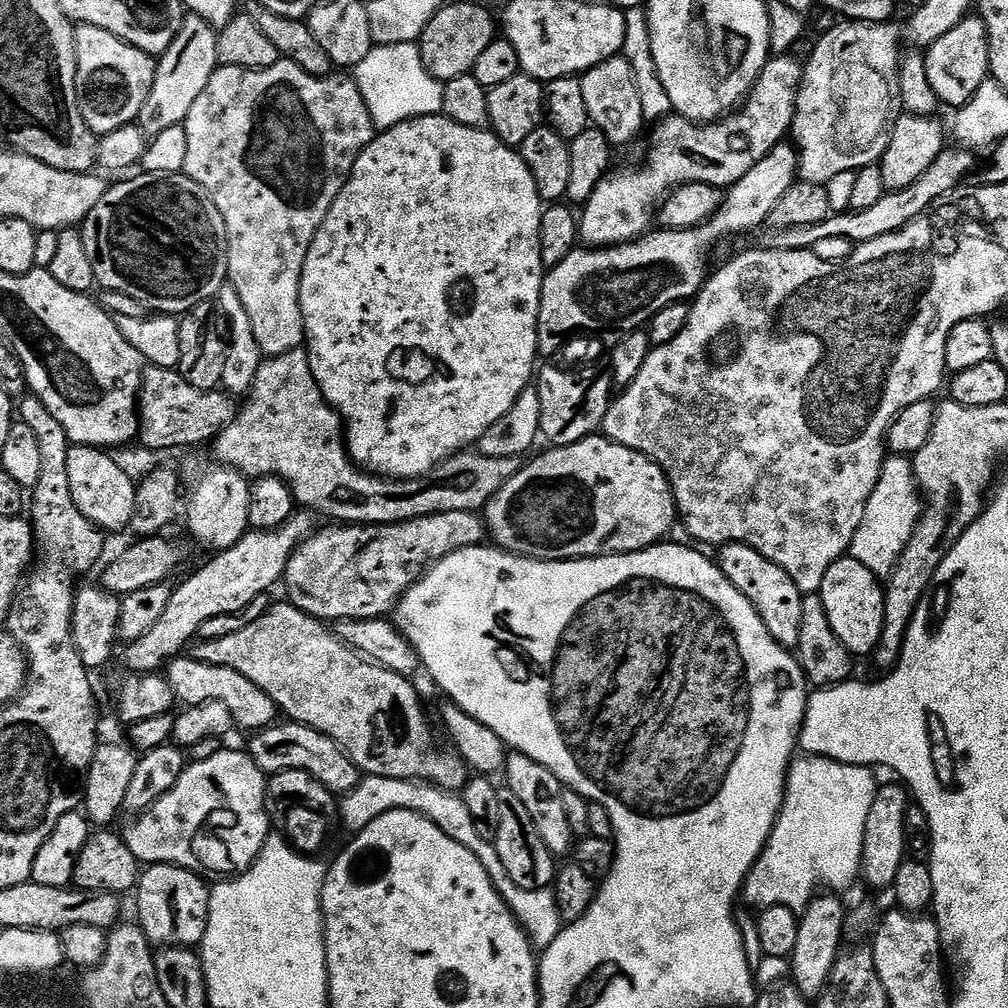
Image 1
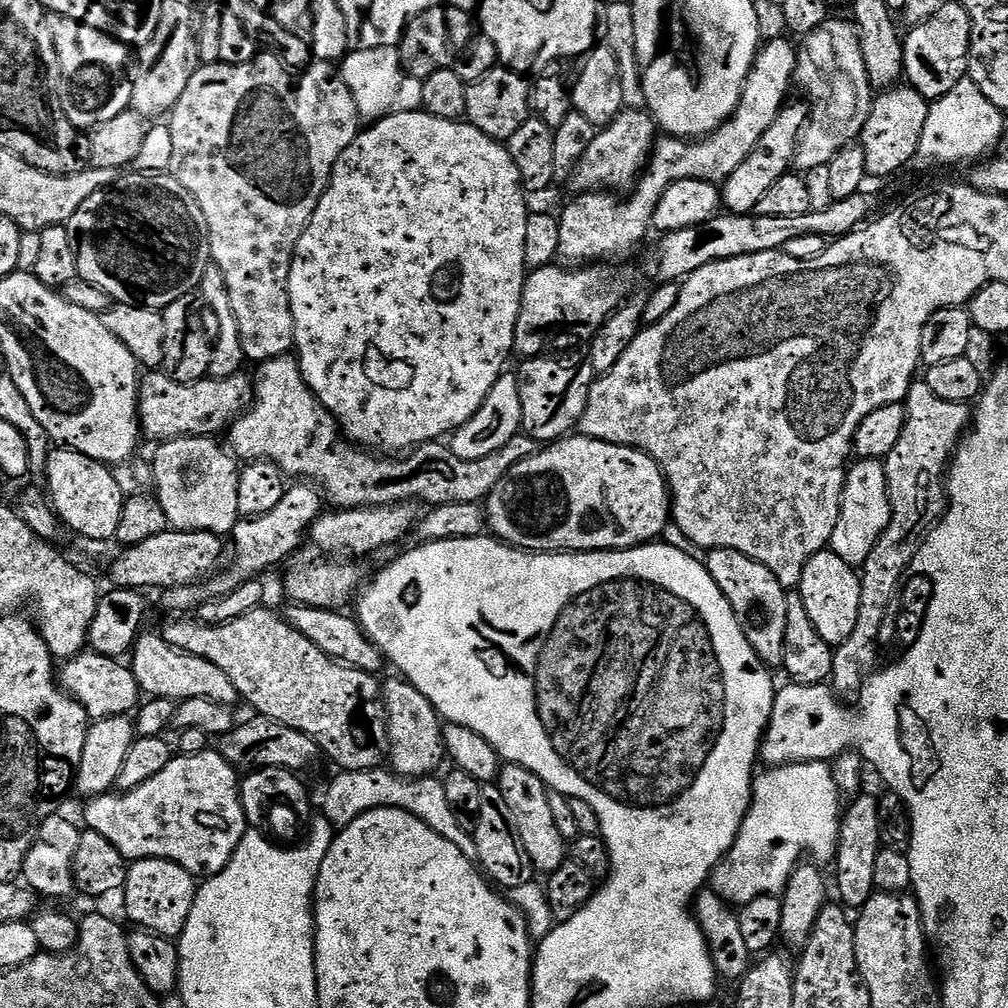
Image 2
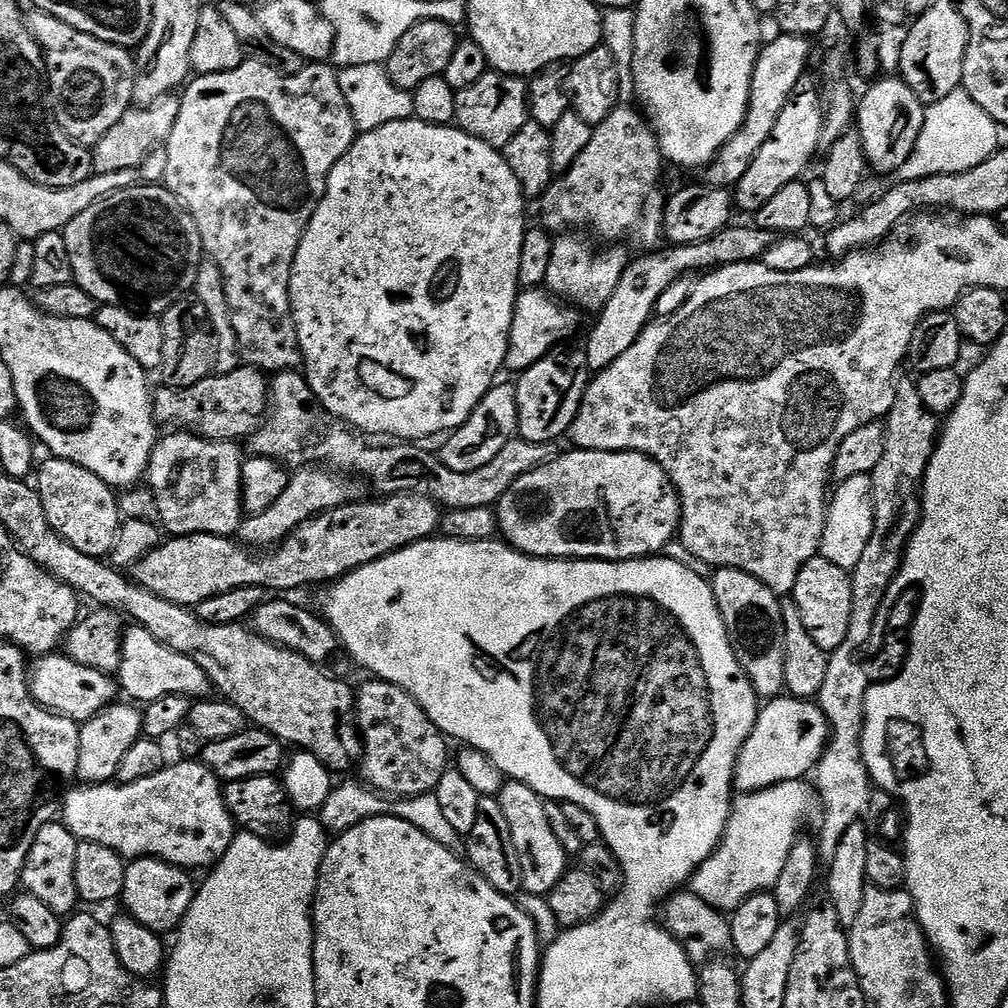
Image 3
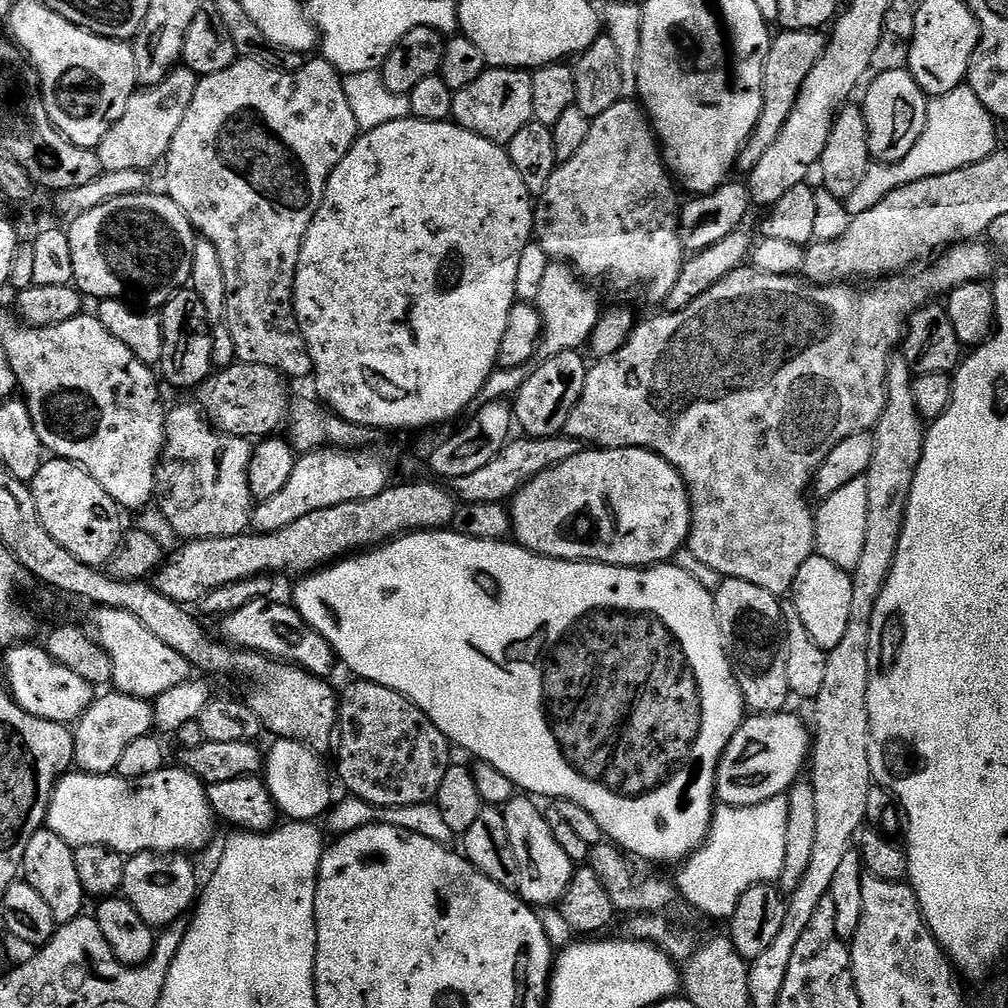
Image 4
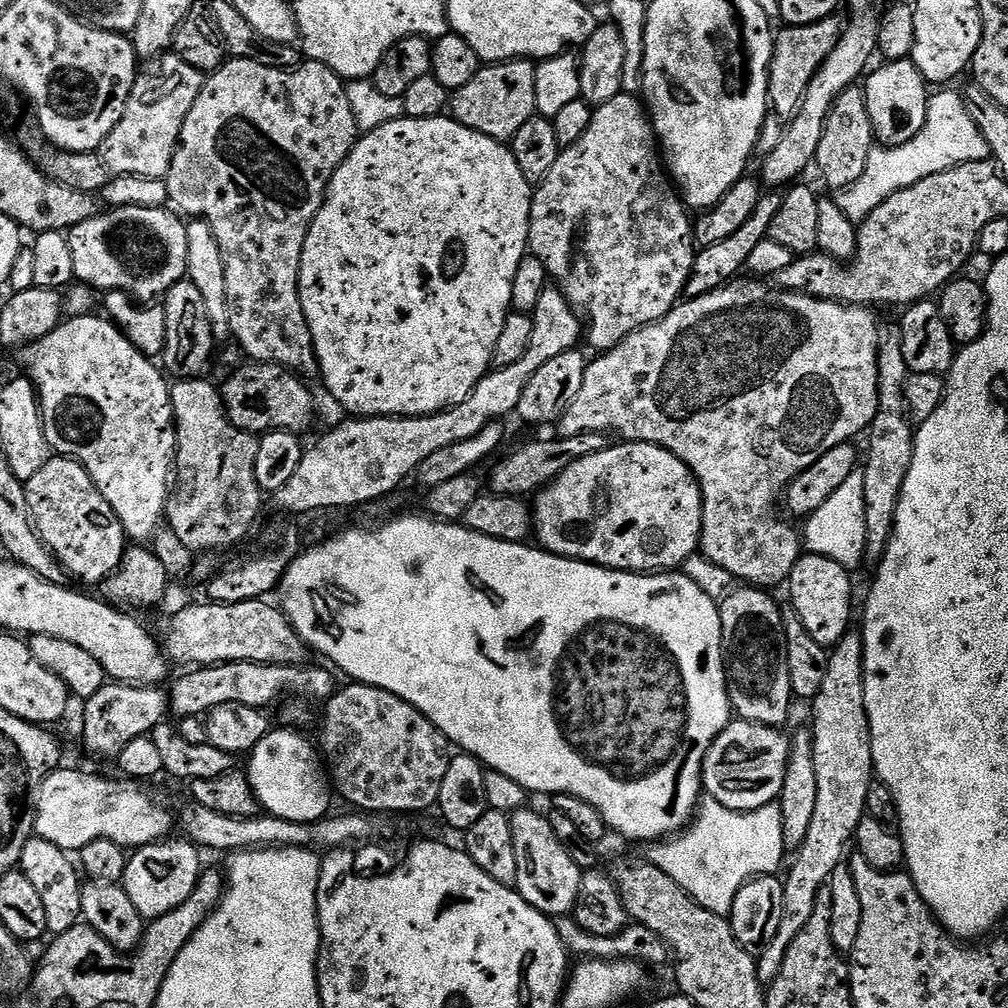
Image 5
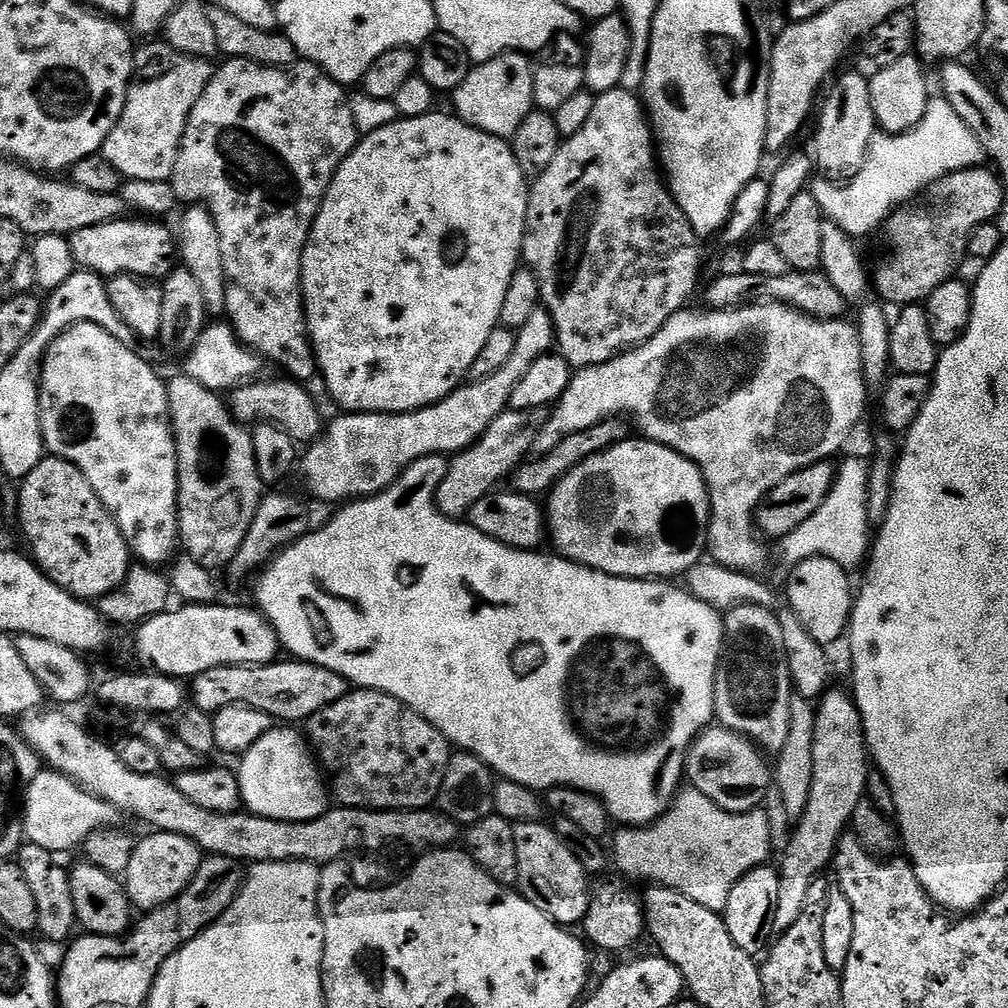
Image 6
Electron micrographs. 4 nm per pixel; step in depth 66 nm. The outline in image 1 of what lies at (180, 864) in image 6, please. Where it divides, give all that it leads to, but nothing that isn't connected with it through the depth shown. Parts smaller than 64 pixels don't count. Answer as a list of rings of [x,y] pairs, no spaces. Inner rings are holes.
[[[154,864],[140,873],[134,889],[140,929],[149,945],[195,949],[206,934],[210,888],[196,873],[177,864]]]

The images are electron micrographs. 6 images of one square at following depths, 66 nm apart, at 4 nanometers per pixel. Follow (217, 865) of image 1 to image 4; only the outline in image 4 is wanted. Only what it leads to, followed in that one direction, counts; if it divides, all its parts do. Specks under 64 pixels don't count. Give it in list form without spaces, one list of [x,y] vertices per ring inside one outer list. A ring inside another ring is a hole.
[[[166,766],[154,774],[139,776],[136,780],[129,780],[127,776],[119,774],[91,776],[89,772],[69,771],[56,783],[46,821],[49,830],[61,836],[73,850],[82,846],[106,846],[125,858],[134,857],[140,852],[200,852],[211,842],[216,824],[218,817],[208,801],[208,789],[204,781],[179,766]]]

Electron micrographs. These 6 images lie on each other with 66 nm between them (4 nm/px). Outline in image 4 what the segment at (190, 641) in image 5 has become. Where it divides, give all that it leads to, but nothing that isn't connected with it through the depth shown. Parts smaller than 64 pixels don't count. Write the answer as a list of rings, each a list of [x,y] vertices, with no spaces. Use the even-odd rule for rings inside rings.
[[[255,600],[250,602],[250,606],[242,606],[242,610],[234,610],[234,614],[219,621],[219,635],[237,650],[258,652],[277,662],[304,668],[314,676],[331,677],[334,653],[330,642],[326,642],[322,634],[314,631],[291,603],[272,603],[268,600]]]

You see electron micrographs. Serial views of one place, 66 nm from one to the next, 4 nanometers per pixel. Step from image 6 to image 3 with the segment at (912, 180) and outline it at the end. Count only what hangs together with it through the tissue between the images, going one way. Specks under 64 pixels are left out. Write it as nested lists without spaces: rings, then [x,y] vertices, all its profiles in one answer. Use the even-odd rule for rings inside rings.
[[[963,87],[956,88],[954,94],[946,94],[942,102],[934,102],[925,107],[922,134],[918,134],[918,142],[910,158],[906,158],[906,162],[902,162],[900,169],[894,173],[895,179],[900,182],[921,180],[927,176],[949,176],[974,170],[974,166],[982,166],[982,162],[990,159],[1001,147],[1000,135],[1002,129],[996,120],[990,118],[990,114],[986,114],[986,110],[982,110],[982,106],[978,106],[978,102],[974,102],[974,98],[970,98],[970,94]]]

